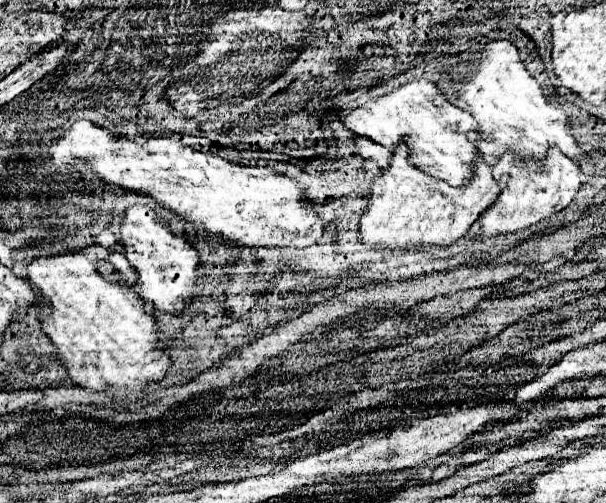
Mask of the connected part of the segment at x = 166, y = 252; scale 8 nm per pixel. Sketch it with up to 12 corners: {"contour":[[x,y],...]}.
{"contour":[[141,203],[125,209],[121,239],[133,289],[181,313],[199,257]]}

